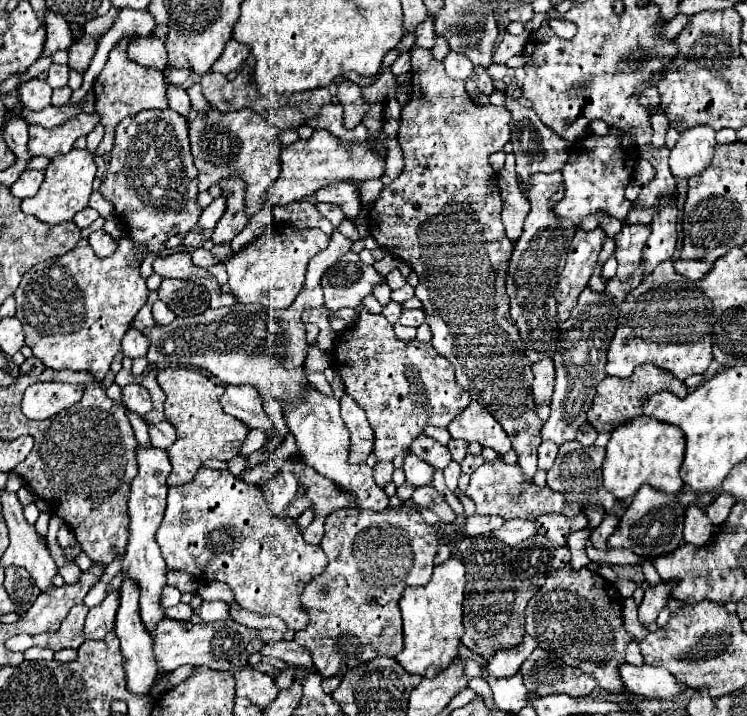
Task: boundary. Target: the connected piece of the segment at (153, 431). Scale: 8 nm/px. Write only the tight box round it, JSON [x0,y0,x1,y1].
[149,421,175,449]

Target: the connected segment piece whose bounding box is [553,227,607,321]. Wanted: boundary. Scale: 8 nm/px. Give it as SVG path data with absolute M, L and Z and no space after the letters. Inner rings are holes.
M601 227L595 229L577 229L571 247L567 251L567 265L559 275L559 281L555 285L555 299L557 299L557 317L559 321L565 321L571 311L577 305L579 293L587 287L595 265L597 255L603 247L603 241L607 239L607 233Z

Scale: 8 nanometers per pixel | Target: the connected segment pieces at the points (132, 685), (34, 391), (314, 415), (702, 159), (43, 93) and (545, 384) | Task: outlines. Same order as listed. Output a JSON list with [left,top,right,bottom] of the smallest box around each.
[[115,571,157,695],[23,383,83,419],[283,389,389,511],[669,127,715,181],[17,79,51,111],[533,359,555,419]]

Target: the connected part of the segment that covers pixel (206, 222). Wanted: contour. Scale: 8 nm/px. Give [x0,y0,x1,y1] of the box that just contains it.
[197,197,225,229]

